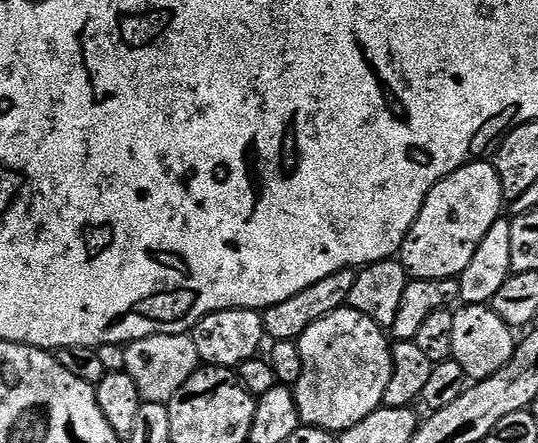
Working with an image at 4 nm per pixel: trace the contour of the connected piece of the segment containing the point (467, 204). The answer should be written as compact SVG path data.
M472 160L441 179L429 192L413 228L403 241L398 261L403 263L412 279L437 280L458 279L465 272L477 244L485 240L485 232L504 213L505 199L501 180L494 165L487 160Z

